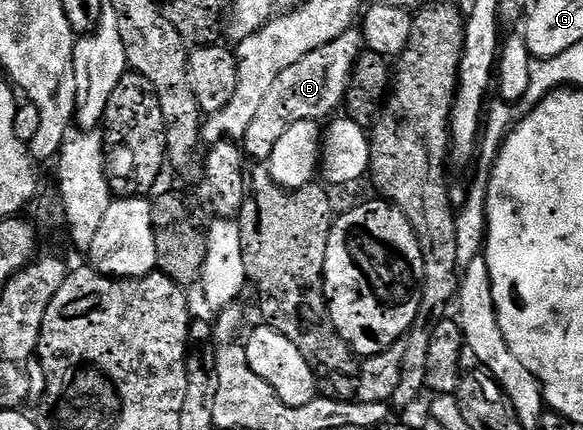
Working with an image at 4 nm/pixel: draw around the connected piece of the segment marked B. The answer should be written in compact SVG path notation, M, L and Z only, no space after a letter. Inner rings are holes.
M354 28L343 32L335 40L323 44L323 48L315 48L315 52L307 52L299 64L291 64L271 84L267 96L252 118L251 124L243 139L246 159L257 164L268 163L275 144L279 144L279 136L300 122L317 122L324 114L332 115L342 109L345 96L350 89L350 78L356 67L358 58L363 53L363 37L360 29Z

